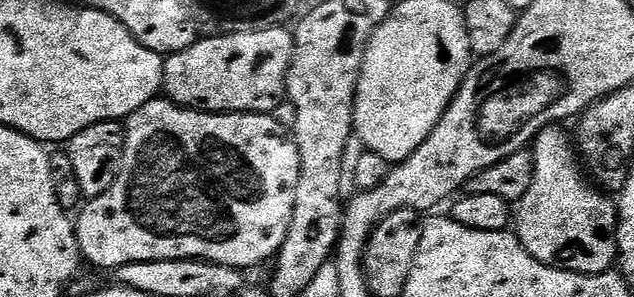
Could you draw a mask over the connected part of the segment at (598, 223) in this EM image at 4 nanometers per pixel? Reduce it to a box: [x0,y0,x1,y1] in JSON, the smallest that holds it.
[512,125,618,275]

